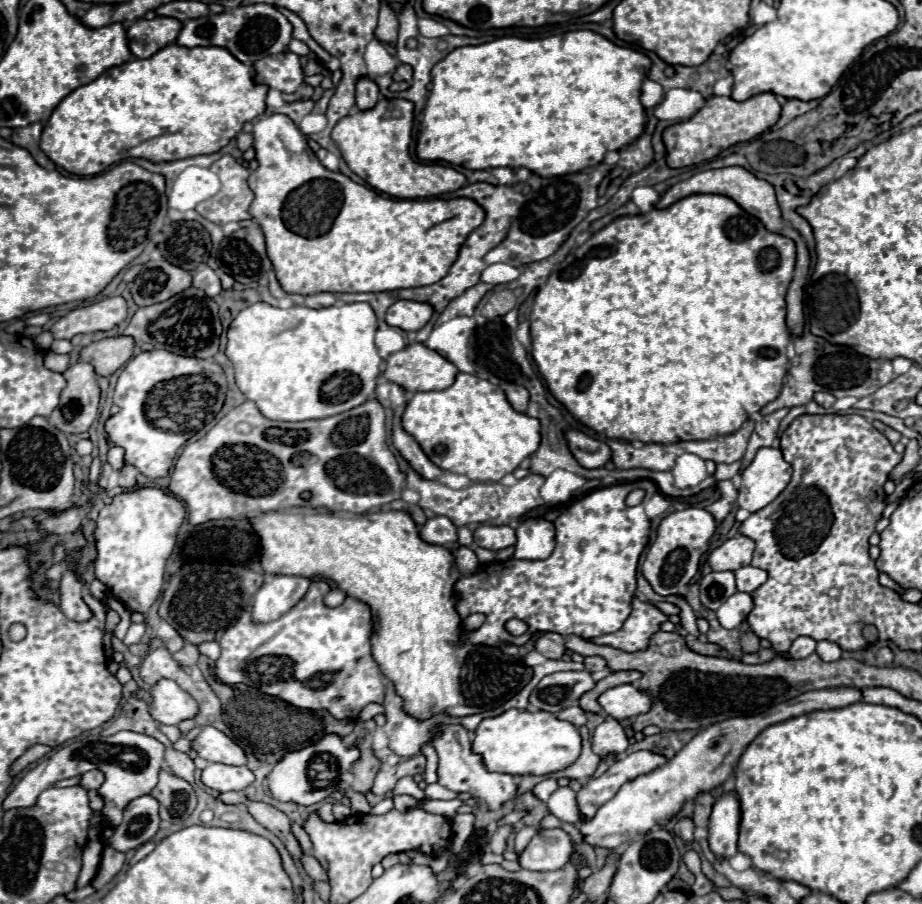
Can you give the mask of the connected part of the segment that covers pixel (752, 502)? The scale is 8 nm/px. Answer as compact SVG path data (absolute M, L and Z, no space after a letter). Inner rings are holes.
M764 447L756 453L752 463L742 471L742 485L738 489L738 507L760 511L772 503L790 483L792 467L784 461L782 451Z

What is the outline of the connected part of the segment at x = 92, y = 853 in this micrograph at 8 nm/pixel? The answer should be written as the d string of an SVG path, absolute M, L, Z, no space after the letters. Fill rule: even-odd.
M90 841L88 845L86 845L86 849L84 849L84 855L82 855L82 877L80 877L80 881L82 881L82 885L88 885L92 879L94 879L94 875L96 875L96 871L98 871L98 865L100 865L100 857L102 857L102 843L100 841Z

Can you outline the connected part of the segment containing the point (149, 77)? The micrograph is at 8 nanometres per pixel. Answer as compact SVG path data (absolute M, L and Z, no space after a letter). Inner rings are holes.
M170 43L148 59L132 59L104 71L98 79L64 97L42 129L40 149L72 175L98 175L130 157L156 163L216 153L228 145L246 121L254 121L266 111L268 87L252 83L254 73L254 67L238 61L224 47L182 47Z

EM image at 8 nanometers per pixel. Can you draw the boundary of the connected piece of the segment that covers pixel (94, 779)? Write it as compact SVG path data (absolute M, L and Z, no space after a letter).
M96 769L84 773L84 775L80 777L80 785L82 785L84 789L98 789L98 787L102 785L102 773L96 771Z

